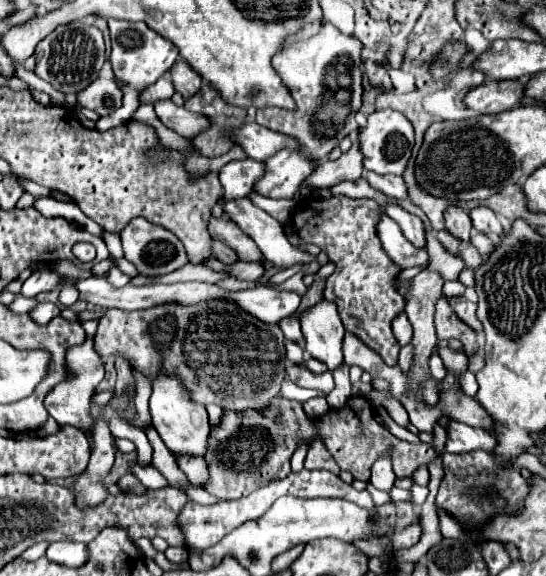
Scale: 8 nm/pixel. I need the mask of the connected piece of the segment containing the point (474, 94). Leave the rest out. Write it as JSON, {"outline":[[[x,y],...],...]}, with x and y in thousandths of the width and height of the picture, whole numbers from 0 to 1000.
{"outline":[[[967,134],[949,141],[894,141],[868,151],[850,165],[850,182],[875,200],[908,200],[949,182],[960,165],[960,144]]]}

